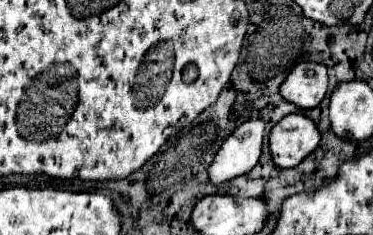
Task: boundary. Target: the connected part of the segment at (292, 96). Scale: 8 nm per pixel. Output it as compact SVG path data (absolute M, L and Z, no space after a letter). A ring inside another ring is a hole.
M298 63L280 85L280 95L300 109L316 107L326 91L328 75L320 63Z

